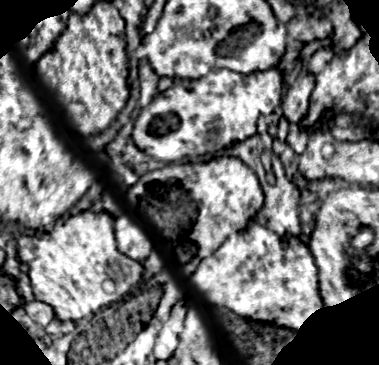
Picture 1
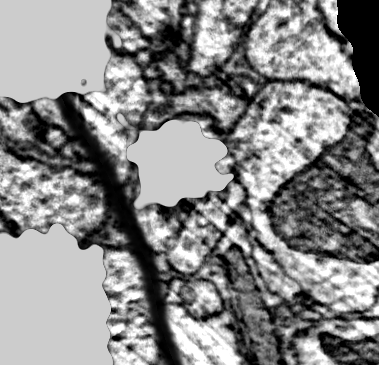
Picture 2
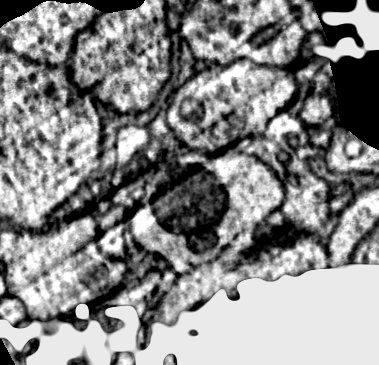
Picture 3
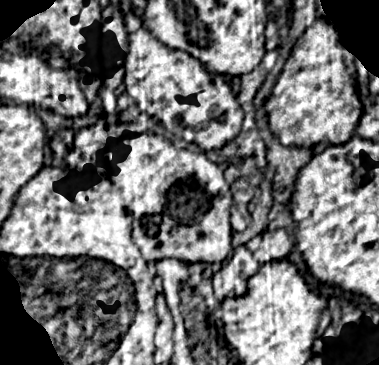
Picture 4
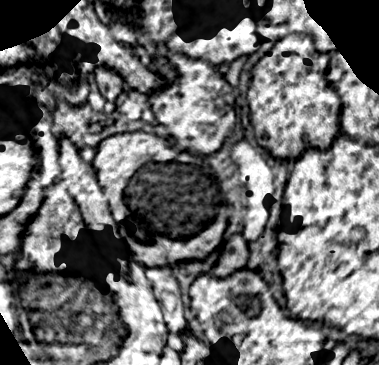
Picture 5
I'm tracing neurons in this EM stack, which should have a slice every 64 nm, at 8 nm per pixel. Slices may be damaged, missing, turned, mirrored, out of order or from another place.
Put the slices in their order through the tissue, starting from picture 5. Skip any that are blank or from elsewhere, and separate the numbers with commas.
5, 3, 1, 4, 2

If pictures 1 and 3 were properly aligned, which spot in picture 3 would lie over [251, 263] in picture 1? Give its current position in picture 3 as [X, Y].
[269, 255]

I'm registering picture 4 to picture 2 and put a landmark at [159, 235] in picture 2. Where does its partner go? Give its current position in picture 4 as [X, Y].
[220, 206]

